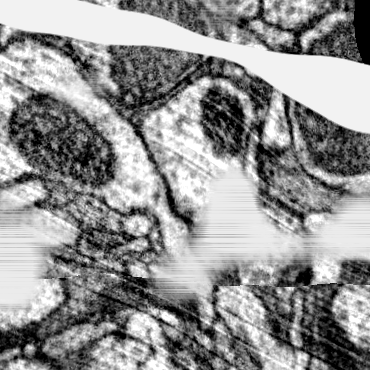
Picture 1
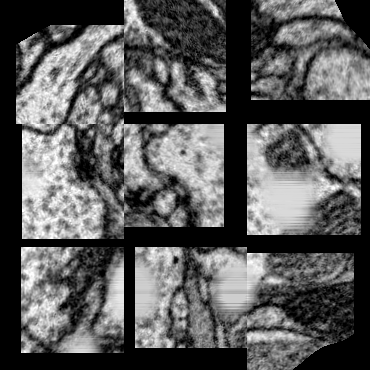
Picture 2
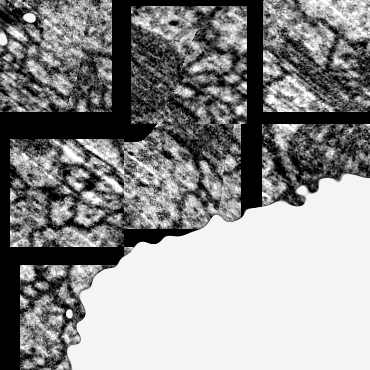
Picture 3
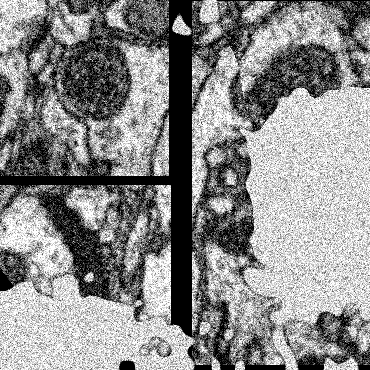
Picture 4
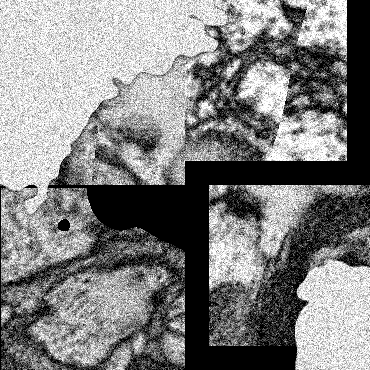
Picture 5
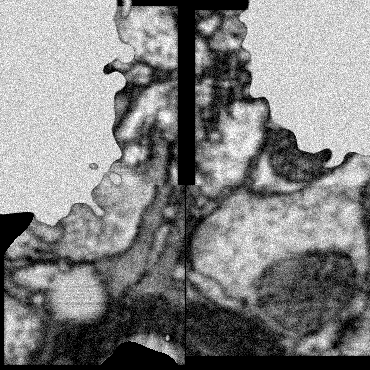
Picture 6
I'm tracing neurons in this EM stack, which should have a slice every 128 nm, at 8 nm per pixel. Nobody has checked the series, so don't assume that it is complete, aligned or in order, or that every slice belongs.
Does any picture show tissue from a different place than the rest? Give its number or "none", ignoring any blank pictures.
3

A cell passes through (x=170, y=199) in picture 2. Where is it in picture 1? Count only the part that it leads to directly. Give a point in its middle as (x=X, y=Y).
(x=137, y=225)

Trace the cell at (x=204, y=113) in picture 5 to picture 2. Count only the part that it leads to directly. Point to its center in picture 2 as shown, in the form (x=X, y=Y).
(x=159, y=68)

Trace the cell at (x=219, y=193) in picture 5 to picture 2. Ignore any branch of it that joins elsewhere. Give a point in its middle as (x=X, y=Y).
(x=178, y=220)

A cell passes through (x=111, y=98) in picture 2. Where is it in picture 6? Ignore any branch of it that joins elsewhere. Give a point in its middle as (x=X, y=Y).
(x=206, y=28)

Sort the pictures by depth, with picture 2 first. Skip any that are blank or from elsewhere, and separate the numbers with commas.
2, 5, 6, 4, 1

